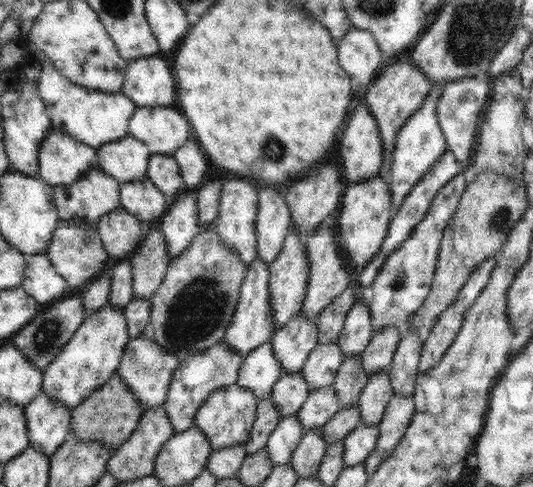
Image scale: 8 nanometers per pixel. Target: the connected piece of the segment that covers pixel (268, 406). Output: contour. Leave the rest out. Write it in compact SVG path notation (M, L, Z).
M270 395L258 400L256 418L249 432L249 440L245 444L247 456L253 456L253 454L266 447L269 436L277 427L280 419L281 415L276 405L272 402Z

